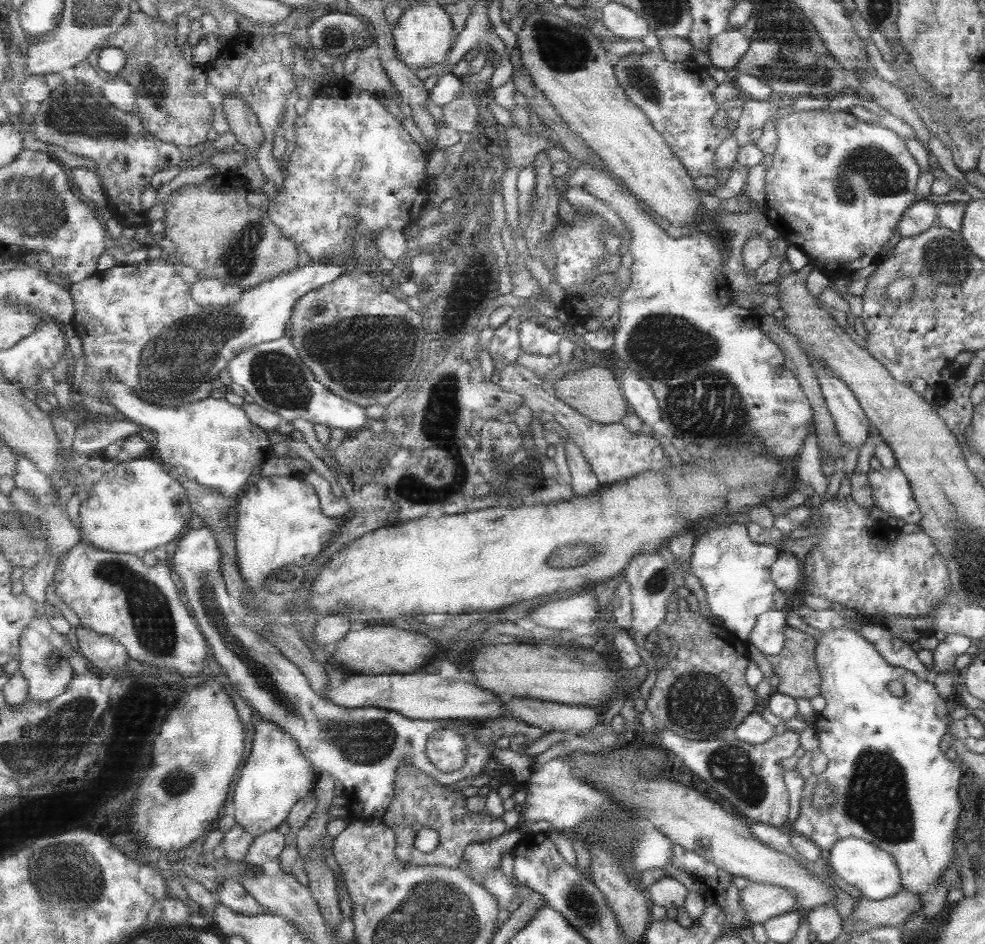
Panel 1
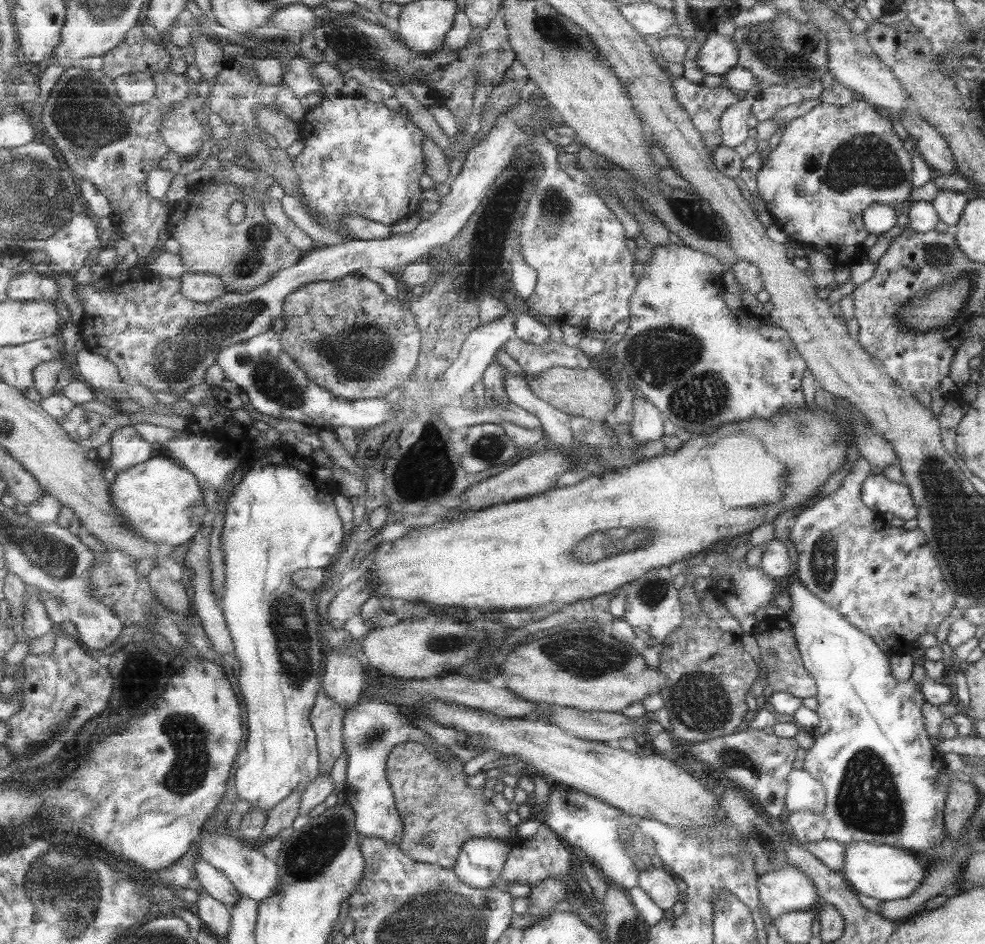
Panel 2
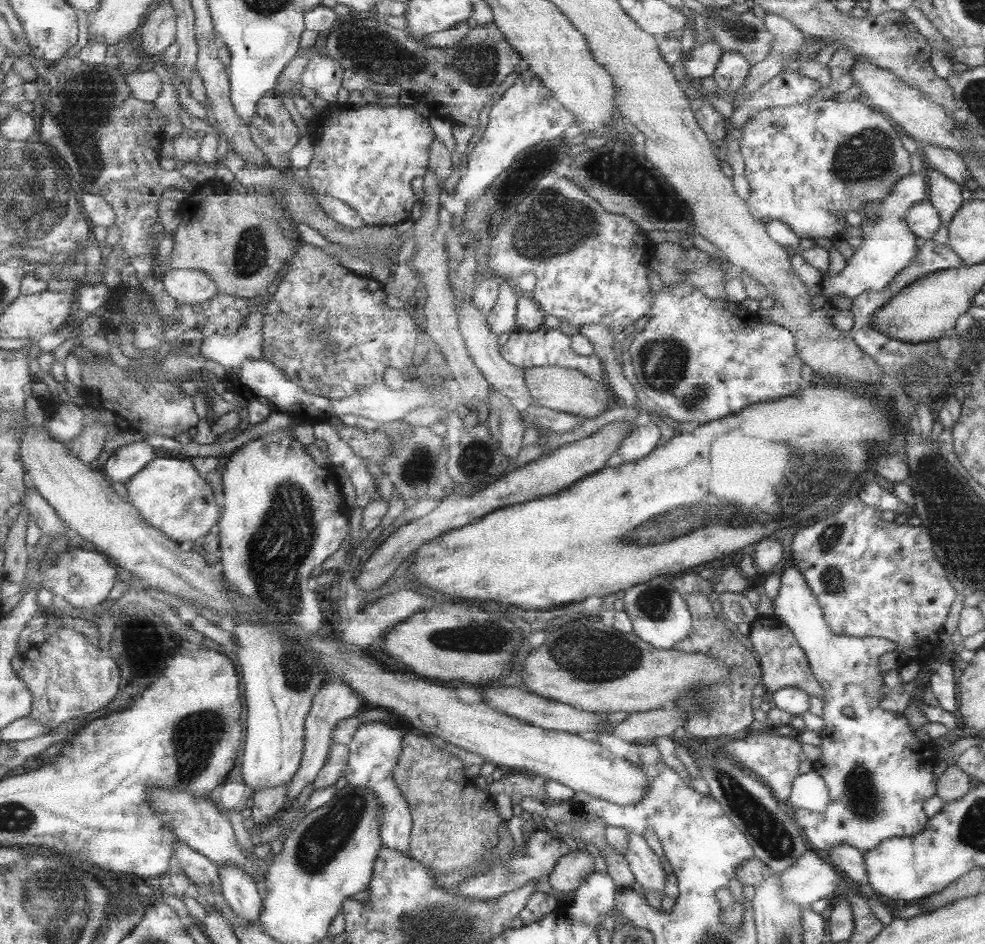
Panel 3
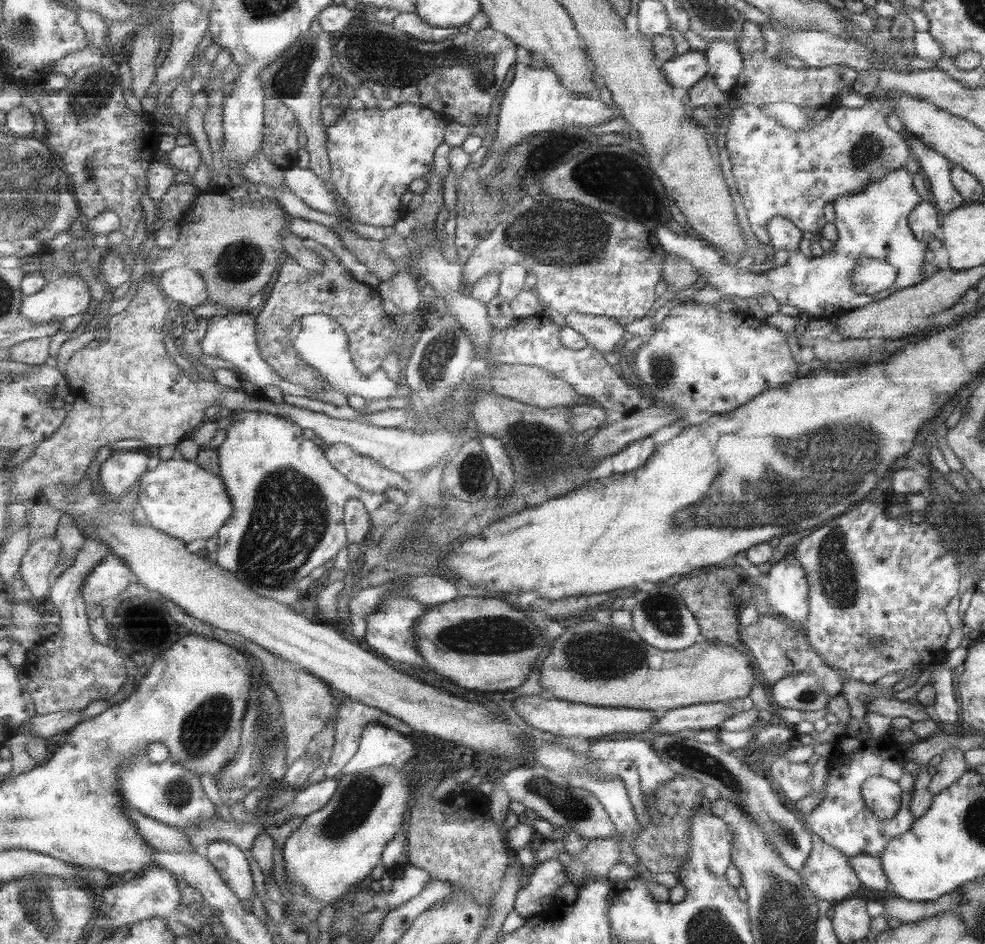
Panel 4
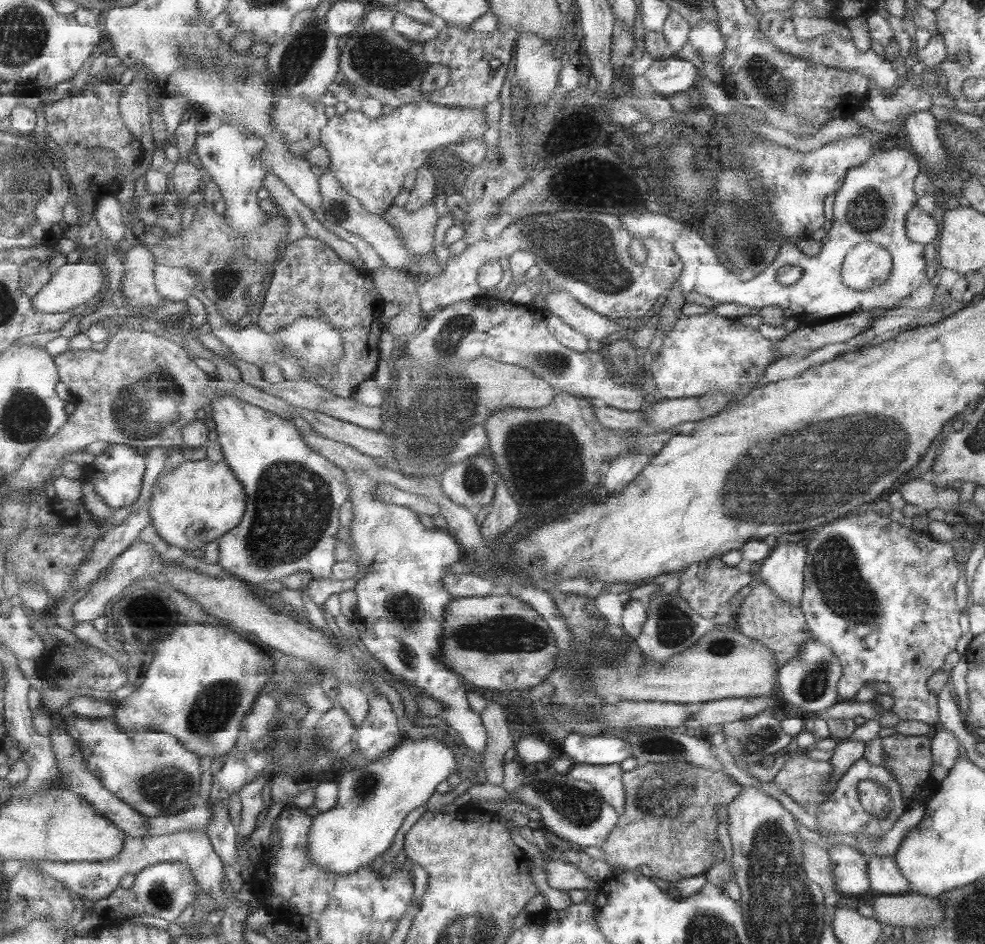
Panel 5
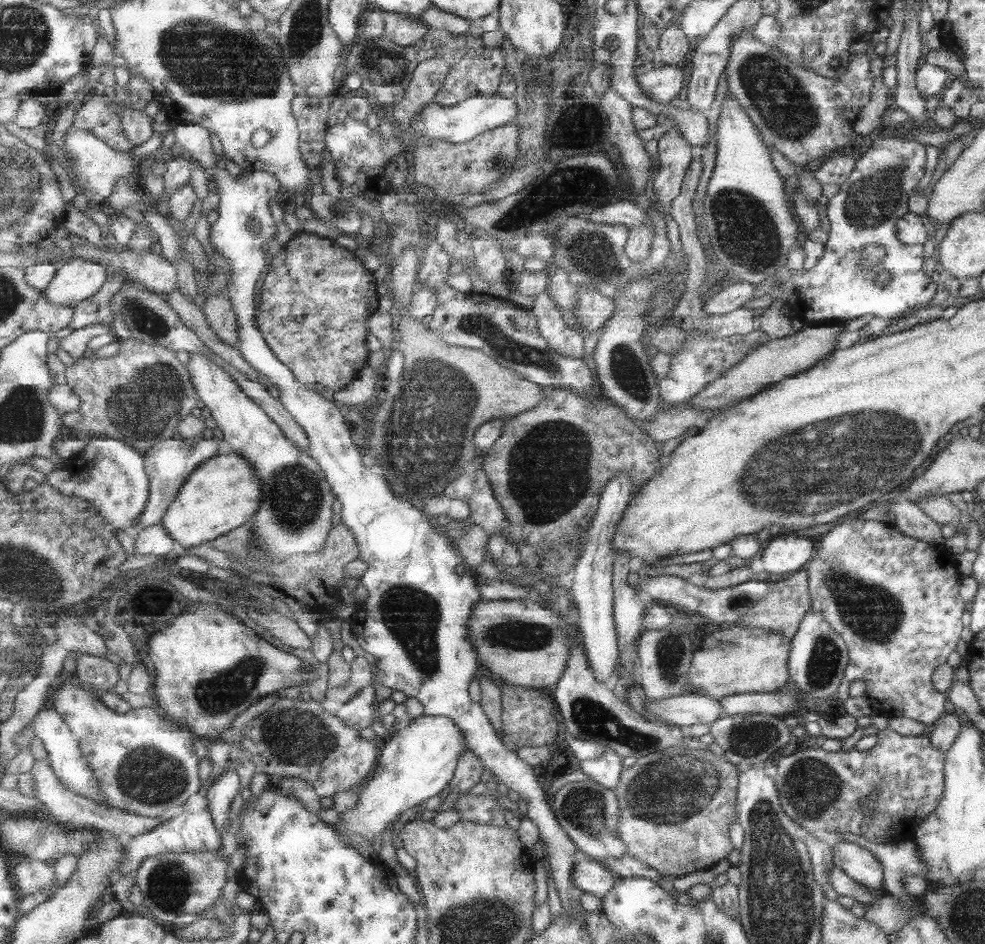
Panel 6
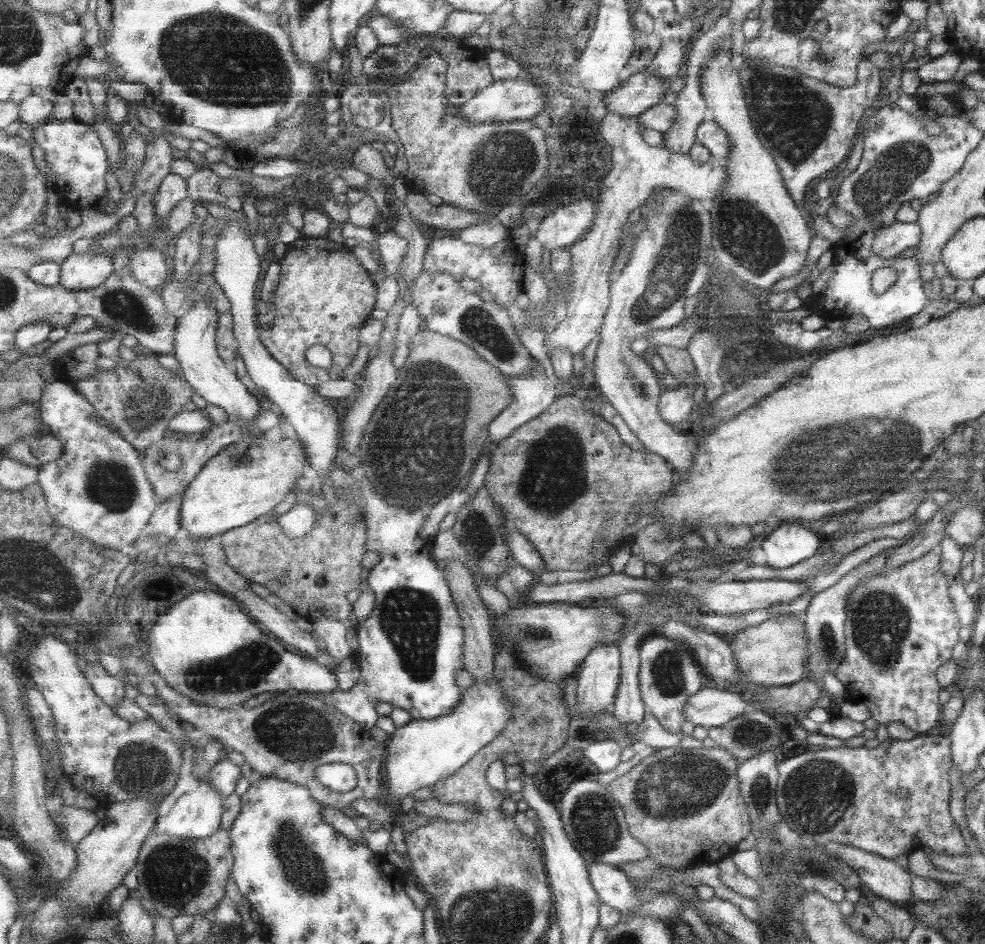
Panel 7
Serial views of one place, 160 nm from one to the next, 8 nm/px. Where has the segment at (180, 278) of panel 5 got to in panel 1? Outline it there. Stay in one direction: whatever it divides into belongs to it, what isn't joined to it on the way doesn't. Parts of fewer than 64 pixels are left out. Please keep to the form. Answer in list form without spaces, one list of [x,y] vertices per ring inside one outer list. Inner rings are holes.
[[[217,278],[200,279],[191,288],[193,300],[201,306],[225,307],[239,302],[244,294],[239,286],[221,282]]]

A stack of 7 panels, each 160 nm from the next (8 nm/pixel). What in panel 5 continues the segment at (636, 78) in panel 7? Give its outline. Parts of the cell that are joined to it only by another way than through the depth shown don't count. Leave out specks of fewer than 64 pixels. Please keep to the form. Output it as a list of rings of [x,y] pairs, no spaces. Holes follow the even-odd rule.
[[[678,57],[654,60],[643,74],[659,95],[671,96],[693,88],[699,75],[698,65]]]

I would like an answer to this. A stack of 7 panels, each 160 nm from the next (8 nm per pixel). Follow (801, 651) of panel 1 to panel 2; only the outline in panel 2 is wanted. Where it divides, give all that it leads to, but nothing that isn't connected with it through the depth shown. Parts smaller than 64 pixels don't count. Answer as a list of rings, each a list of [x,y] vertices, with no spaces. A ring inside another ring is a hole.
[[[772,617],[759,621],[751,634],[757,640],[761,659],[767,664],[767,680],[773,692],[785,692],[804,699],[816,694],[814,678],[803,667],[790,624],[784,617]]]

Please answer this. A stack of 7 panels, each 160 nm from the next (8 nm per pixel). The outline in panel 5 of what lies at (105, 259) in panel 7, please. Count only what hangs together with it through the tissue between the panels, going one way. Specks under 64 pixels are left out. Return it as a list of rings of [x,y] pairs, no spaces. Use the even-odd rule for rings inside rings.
[[[99,260],[93,264],[76,262],[59,267],[51,281],[32,299],[34,309],[42,313],[55,314],[88,307],[92,301],[96,301],[105,286],[105,273],[98,265]]]

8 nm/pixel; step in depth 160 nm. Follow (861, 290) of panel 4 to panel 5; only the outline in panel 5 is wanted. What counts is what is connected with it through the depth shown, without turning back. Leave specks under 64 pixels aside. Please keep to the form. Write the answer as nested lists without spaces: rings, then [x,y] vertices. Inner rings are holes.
[[[855,244],[844,257],[840,267],[840,282],[851,290],[869,290],[879,286],[889,276],[892,260],[889,252],[873,244]]]

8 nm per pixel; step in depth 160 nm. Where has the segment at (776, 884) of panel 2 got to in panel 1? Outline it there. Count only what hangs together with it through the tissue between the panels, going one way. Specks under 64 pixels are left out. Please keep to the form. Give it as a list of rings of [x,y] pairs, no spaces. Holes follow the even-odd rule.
[[[748,882],[742,891],[741,906],[755,924],[763,924],[785,912],[794,911],[796,898],[785,887]]]

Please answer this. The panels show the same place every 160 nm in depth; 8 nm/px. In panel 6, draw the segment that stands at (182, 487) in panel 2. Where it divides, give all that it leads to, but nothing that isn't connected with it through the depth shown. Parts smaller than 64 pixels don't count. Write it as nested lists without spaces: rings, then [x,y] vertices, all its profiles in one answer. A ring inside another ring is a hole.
[[[225,450],[206,460],[190,474],[161,524],[177,544],[185,548],[210,543],[251,522],[264,499],[262,486],[264,484],[258,472],[243,455]]]

